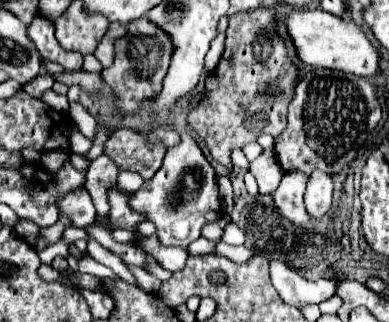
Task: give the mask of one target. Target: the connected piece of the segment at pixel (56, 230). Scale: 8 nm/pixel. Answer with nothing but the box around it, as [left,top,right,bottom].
[33,217,71,253]

